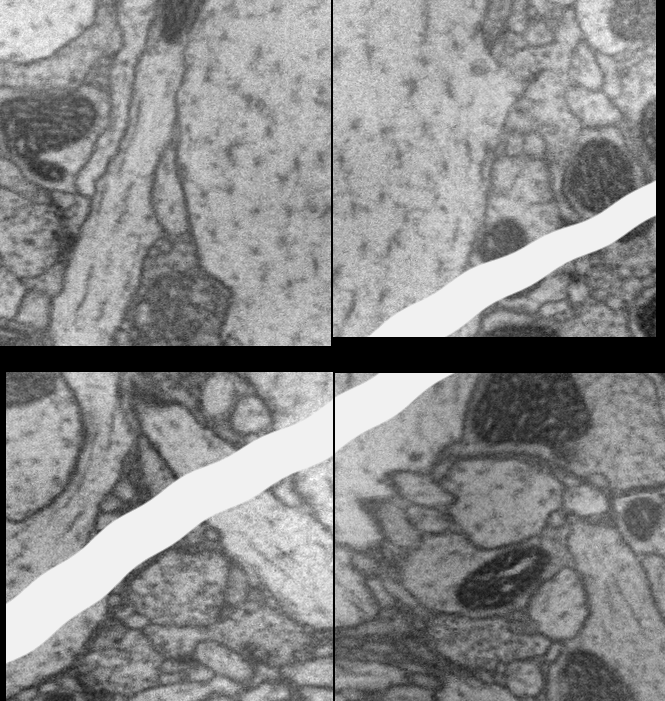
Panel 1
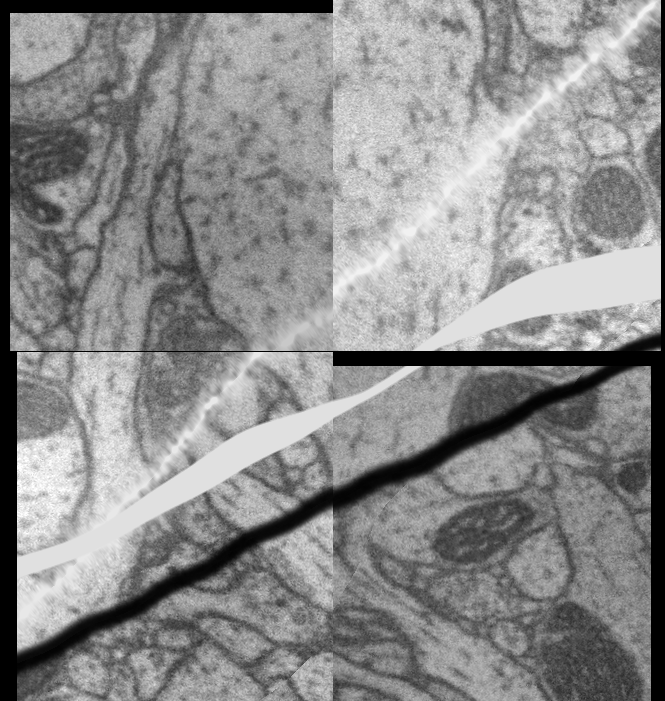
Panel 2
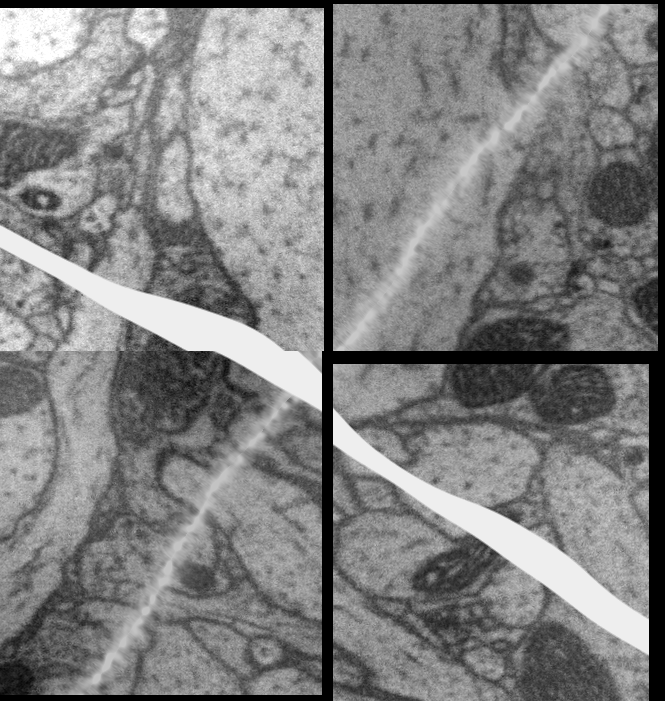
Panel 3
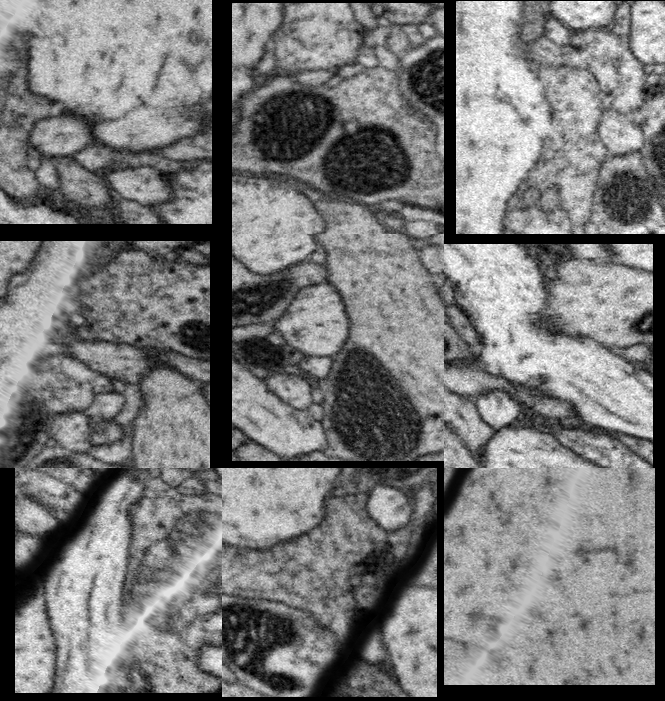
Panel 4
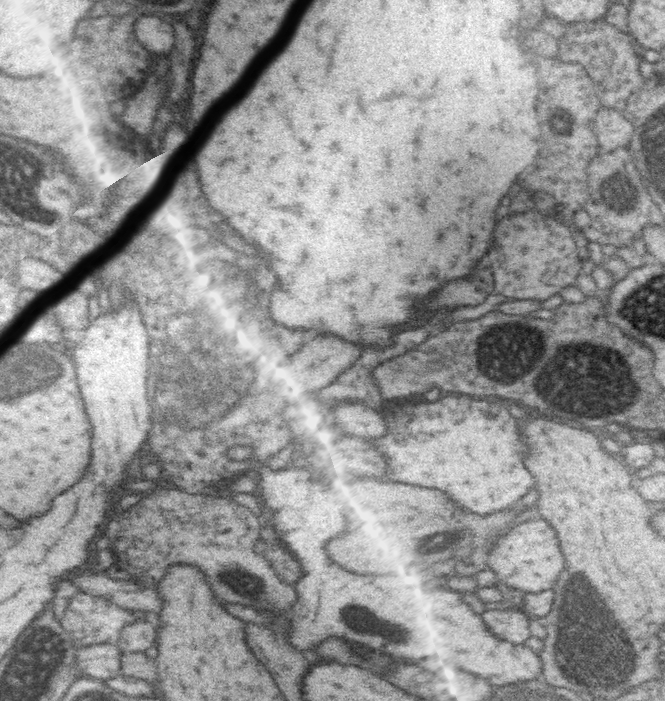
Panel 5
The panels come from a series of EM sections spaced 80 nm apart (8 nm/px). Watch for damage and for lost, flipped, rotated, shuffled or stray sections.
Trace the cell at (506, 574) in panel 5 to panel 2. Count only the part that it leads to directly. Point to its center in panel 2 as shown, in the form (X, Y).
(542, 567)

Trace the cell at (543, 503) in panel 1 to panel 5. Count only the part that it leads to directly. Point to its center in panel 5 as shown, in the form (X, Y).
(474, 449)

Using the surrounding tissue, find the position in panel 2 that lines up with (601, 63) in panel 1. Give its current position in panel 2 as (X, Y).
(612, 88)

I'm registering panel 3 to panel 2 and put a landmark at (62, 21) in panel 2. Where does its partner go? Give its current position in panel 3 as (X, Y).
(65, 18)

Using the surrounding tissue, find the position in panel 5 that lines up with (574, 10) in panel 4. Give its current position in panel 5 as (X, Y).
(565, 0)

